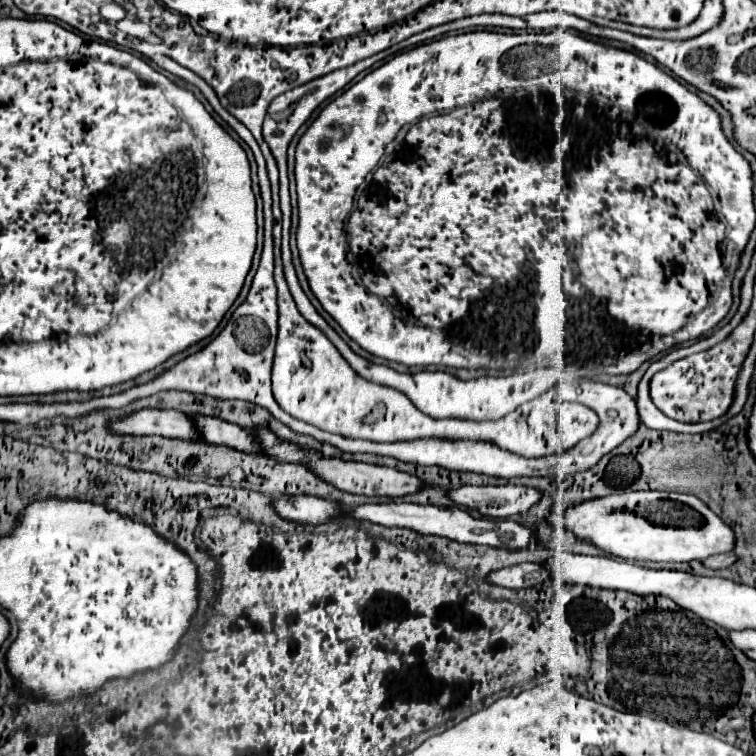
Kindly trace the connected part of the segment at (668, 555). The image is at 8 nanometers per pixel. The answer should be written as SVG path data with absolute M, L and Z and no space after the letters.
M626 492L626 494L610 494L604 498L582 502L574 508L564 508L558 504L550 514L550 522L554 526L562 526L574 532L576 538L588 540L598 548L606 550L624 560L652 560L652 562L690 562L690 560L706 560L714 554L732 552L736 546L736 536L730 526L722 522L700 498L692 494L676 494L676 492Z

